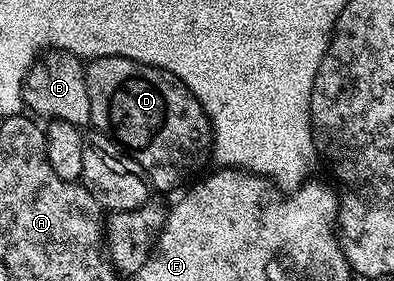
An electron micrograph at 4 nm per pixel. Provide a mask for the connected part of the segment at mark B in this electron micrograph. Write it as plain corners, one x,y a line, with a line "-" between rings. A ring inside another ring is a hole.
61,48
42,51
33,61
21,83
21,98
30,113
38,117
49,116
50,121
62,120
78,126
88,125
91,121
91,98
87,98
85,64
82,57
64,52

